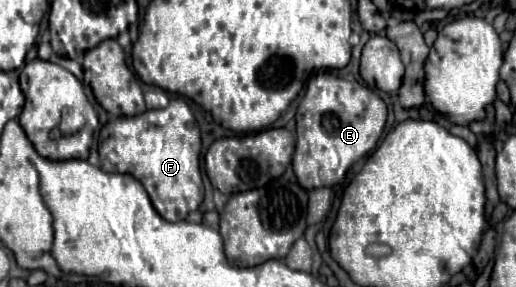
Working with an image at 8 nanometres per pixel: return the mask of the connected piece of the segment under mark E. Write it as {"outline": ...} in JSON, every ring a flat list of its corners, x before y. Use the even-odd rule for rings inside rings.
{"outline":[[330,73,314,75,296,111,296,153,292,159,298,183,304,189,334,185,346,171,370,153,386,125,386,103,366,85]]}

